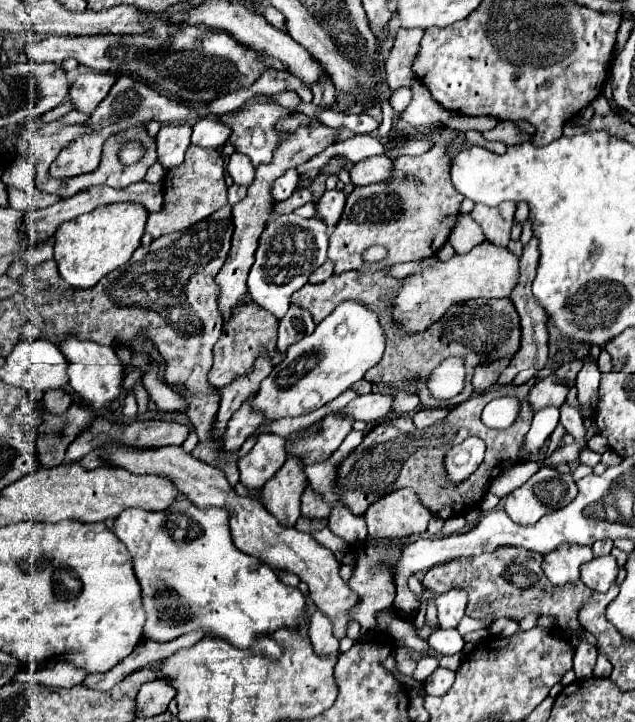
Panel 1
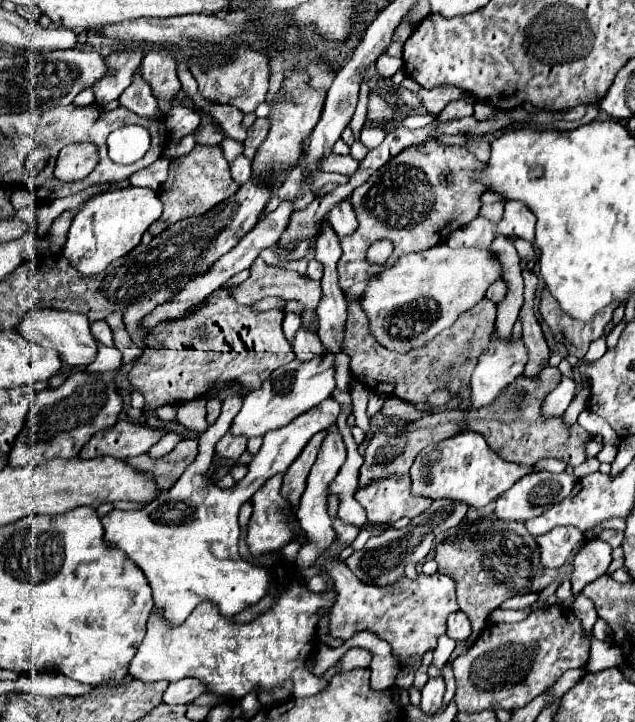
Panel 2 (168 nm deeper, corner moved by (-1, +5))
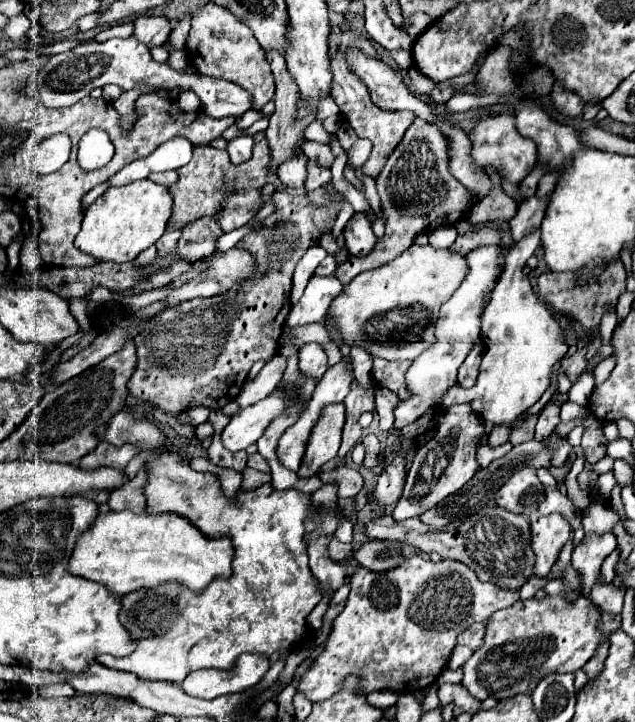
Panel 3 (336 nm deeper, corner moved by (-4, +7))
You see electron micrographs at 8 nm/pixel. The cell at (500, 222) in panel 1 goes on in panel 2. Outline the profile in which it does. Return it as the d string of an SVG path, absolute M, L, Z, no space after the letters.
M498 201L498 203L492 203L492 205L482 205L482 207L480 207L480 217L490 219L492 223L498 223L498 219L502 219L504 203L506 203L506 201Z

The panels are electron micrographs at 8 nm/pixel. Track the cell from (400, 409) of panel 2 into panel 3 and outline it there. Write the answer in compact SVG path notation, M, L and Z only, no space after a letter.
M375 389L375 403L377 403L377 417L379 417L379 427L383 431L391 431L393 429L393 409L397 405L399 397L389 391L389 389Z

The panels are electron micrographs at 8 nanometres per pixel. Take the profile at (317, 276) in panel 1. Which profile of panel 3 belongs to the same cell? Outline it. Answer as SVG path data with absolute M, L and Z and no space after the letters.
M327 255L323 261L321 261L321 265L317 267L317 275L333 275L335 273L335 269L337 269L337 265L339 265L339 261L337 261L337 257L335 255Z

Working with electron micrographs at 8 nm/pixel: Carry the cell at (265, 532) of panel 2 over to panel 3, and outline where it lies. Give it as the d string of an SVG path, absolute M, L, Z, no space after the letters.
M121 409L115 417L109 419L105 431L99 435L101 441L107 441L115 447L131 443L137 447L137 453L149 453L145 461L147 483L143 493L147 497L147 513L167 513L175 511L181 517L187 517L205 537L219 539L229 537L235 549L233 573L227 579L213 579L201 593L185 589L175 581L157 585L157 589L137 589L119 597L121 603L121 623L129 629L131 637L137 637L137 649L129 657L97 657L97 661L109 669L129 671L141 679L151 681L171 681L181 683L191 671L213 667L213 669L231 669L235 659L241 653L285 653L297 649L297 643L303 643L307 633L307 615L321 601L317 591L317 581L313 579L307 565L307 543L305 543L305 521L317 515L317 509L309 509L309 493L297 489L275 491L271 483L265 483L253 491L237 491L237 497L231 501L219 483L215 473L201 473L191 469L189 457L173 453L165 447L165 433L149 419L137 419L133 411Z

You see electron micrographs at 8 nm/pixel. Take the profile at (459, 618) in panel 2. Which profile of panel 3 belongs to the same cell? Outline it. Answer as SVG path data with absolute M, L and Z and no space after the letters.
M473 623L467 631L459 635L459 645L467 645L473 653L483 645L483 635L485 635L485 625L483 623Z

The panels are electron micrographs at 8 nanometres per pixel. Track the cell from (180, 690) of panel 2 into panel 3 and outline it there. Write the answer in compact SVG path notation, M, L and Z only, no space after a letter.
M243 653L237 661L237 667L231 671L219 669L199 669L187 675L181 683L183 691L199 699L215 699L229 693L245 691L257 685L269 669L269 657L257 653Z

